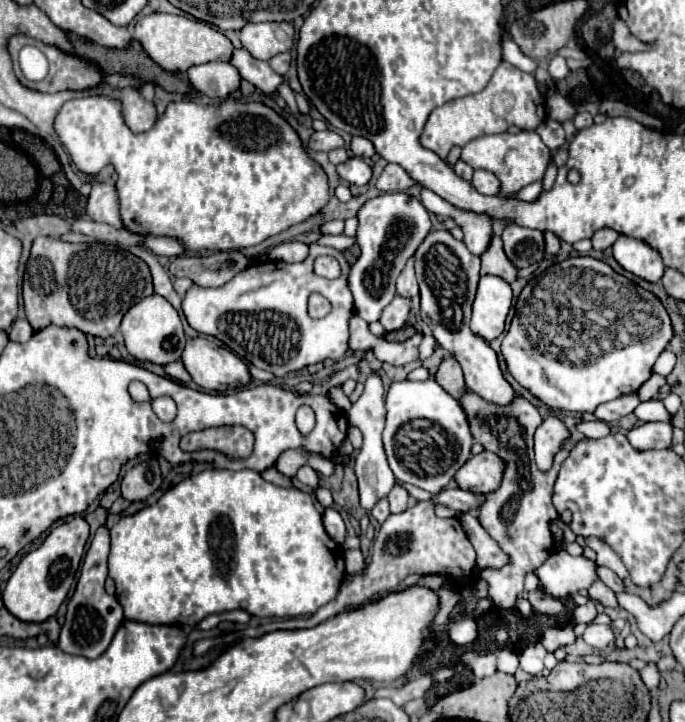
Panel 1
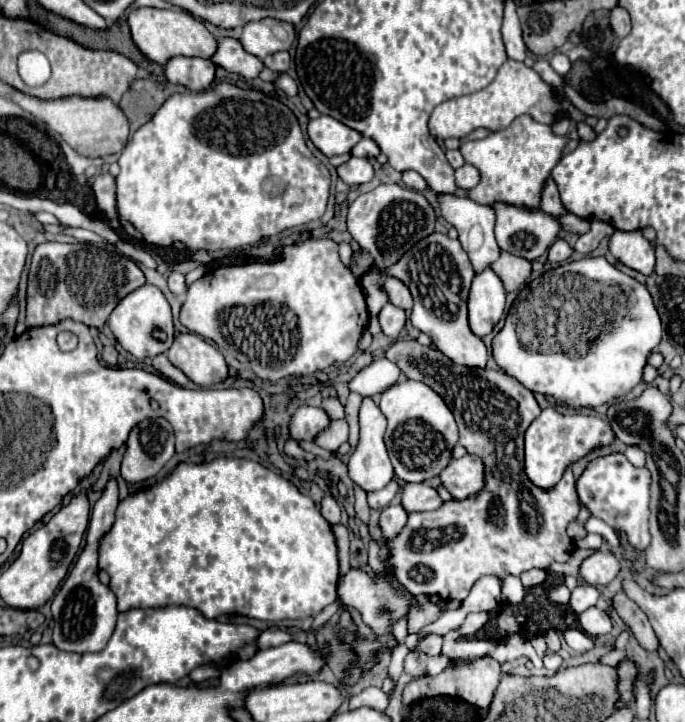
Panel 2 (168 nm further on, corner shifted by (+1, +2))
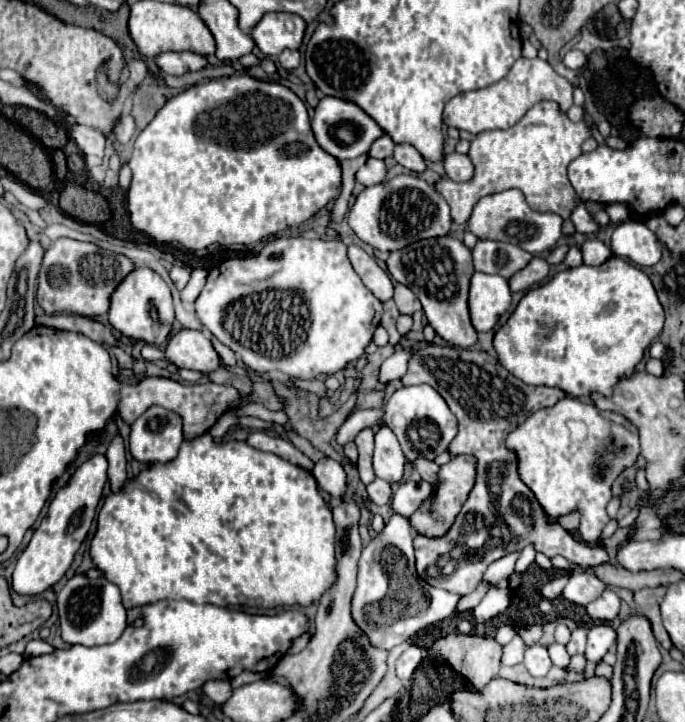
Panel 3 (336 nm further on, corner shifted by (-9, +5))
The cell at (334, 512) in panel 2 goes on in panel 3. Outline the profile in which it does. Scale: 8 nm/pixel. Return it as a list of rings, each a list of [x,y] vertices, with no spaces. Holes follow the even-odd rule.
[[[331,458],[319,460],[313,468],[313,476],[325,492],[329,492],[335,498],[343,498],[343,494],[347,490],[347,478],[345,478],[343,468],[335,460],[331,460]]]

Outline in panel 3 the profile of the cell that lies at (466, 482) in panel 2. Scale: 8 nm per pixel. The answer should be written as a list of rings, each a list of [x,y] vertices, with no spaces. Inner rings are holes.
[[[455,456],[447,464],[439,466],[437,486],[433,490],[433,496],[429,500],[425,500],[409,516],[409,524],[415,530],[415,534],[423,534],[427,538],[445,536],[449,532],[449,528],[453,526],[455,516],[459,514],[461,506],[465,504],[465,500],[467,500],[467,496],[471,492],[471,484],[475,484],[475,458],[473,456]]]

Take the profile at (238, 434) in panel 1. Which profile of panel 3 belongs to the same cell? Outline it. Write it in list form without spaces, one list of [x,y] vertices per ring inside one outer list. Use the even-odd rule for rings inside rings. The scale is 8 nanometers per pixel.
[[[205,432],[193,440],[185,440],[181,444],[177,458],[173,458],[171,462],[149,464],[135,478],[127,480],[119,492],[111,492],[105,498],[97,518],[97,532],[91,538],[89,556],[93,564],[103,572],[103,576],[121,590],[121,602],[127,610],[153,604],[165,598],[189,600],[195,604],[215,604],[215,606],[241,606],[241,604],[259,606],[259,608],[275,608],[275,606],[291,606],[291,604],[309,606],[311,602],[317,602],[319,596],[335,582],[335,526],[333,526],[331,510],[327,508],[323,496],[319,494],[319,486],[309,470],[295,466],[279,458],[277,454],[255,450],[245,442],[237,442],[237,440],[215,442],[211,434]]]

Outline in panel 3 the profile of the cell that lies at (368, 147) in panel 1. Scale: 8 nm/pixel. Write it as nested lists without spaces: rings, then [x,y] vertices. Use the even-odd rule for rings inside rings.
[[[383,134],[379,140],[373,142],[369,156],[371,158],[387,158],[387,156],[393,156],[393,148],[395,148],[395,142],[391,140],[391,136]]]

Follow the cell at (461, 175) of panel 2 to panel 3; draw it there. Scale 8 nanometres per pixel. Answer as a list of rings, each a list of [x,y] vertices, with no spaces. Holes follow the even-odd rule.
[[[459,152],[445,154],[443,168],[445,168],[447,176],[455,182],[465,182],[465,180],[471,180],[471,176],[473,176],[473,164],[471,164],[469,156],[459,154]]]

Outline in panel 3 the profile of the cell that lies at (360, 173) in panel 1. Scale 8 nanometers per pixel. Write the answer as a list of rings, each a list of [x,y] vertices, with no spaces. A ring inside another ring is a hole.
[[[369,158],[367,164],[359,168],[357,182],[361,182],[363,186],[375,186],[375,184],[379,184],[379,182],[385,180],[385,174],[387,174],[385,162],[377,160],[377,158]]]

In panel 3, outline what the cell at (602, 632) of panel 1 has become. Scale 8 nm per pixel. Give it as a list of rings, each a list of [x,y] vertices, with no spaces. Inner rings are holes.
[[[603,590],[603,594],[587,604],[587,614],[593,620],[603,620],[603,622],[611,622],[619,612],[619,596],[613,590]]]

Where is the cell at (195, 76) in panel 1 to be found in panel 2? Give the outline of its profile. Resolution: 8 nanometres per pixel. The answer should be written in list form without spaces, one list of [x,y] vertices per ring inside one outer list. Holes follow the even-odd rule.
[[[173,57],[165,67],[165,77],[171,83],[185,85],[191,91],[205,91],[215,79],[217,65],[211,59]]]

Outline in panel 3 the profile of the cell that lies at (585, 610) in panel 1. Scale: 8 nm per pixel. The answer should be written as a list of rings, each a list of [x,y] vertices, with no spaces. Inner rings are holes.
[[[573,574],[563,588],[563,596],[569,602],[587,606],[591,600],[595,600],[595,596],[599,596],[599,592],[603,592],[603,588],[607,586],[601,580],[595,580],[595,576],[591,574]]]

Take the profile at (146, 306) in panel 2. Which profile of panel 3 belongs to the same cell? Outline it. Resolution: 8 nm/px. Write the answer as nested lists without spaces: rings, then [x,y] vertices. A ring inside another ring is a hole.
[[[135,268],[123,278],[123,282],[111,294],[111,306],[107,316],[109,316],[109,324],[115,330],[119,330],[123,336],[145,340],[149,344],[163,344],[175,320],[171,290],[163,282],[163,278],[151,268]]]

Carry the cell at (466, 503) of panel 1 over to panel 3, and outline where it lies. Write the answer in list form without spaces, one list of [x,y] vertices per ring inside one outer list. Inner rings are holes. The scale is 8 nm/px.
[[[407,480],[393,492],[391,510],[395,514],[409,518],[411,512],[415,512],[415,508],[419,508],[419,504],[423,504],[423,500],[431,496],[431,492],[433,492],[431,484],[427,484],[423,480],[419,480],[419,482]]]

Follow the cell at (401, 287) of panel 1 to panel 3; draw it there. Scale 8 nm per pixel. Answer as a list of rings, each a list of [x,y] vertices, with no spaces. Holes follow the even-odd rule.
[[[395,284],[395,296],[393,300],[397,302],[397,308],[399,308],[399,314],[413,314],[417,310],[421,310],[421,304],[417,300],[417,296],[403,284]]]

